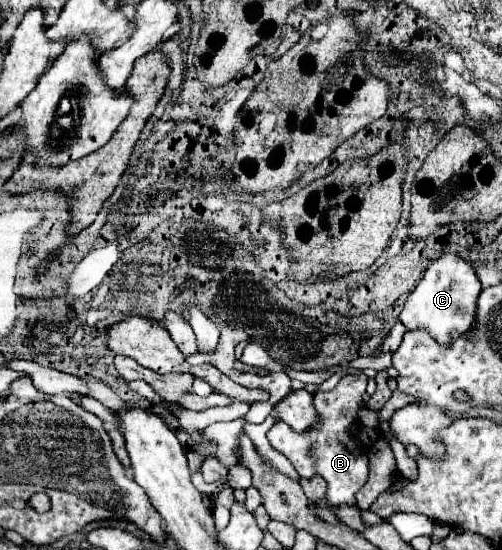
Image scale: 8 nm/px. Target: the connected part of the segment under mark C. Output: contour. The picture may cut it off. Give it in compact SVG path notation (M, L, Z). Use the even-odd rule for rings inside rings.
M445 253L429 265L425 275L421 277L417 287L405 301L399 321L403 321L407 329L425 327L439 343L449 343L453 337L467 333L469 327L473 325L479 291L481 291L481 281L473 265L455 253Z

